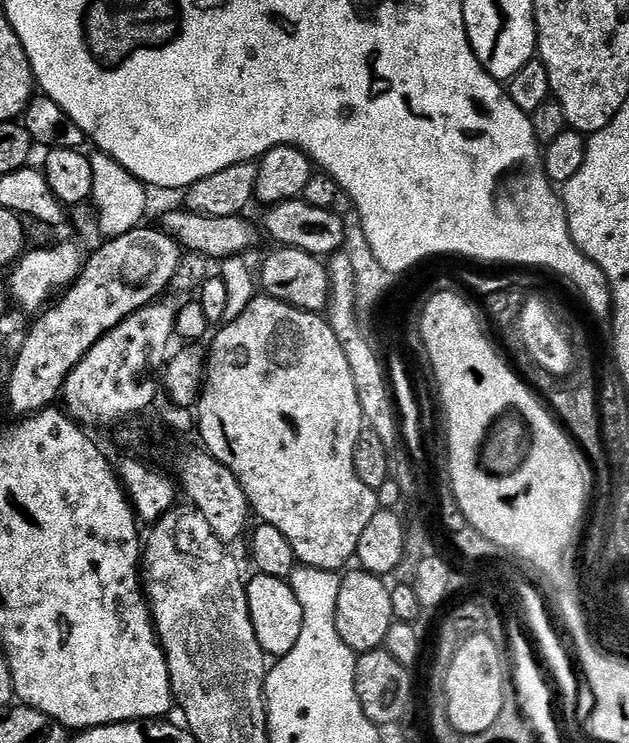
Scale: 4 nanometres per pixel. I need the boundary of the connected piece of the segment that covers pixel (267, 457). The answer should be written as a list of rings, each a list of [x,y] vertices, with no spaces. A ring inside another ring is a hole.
[[[257,294],[238,318],[225,323],[217,332],[220,333],[217,336],[215,333],[211,337],[210,347],[207,349],[204,387],[199,403],[194,408],[195,423],[198,425],[200,440],[204,443],[201,445],[211,456],[218,458],[222,466],[229,468],[234,478],[238,478],[248,499],[249,509],[255,515],[257,512],[263,523],[275,526],[276,529],[282,530],[282,534],[286,534],[286,539],[290,541],[290,546],[294,546],[294,554],[301,565],[331,572],[347,569],[349,567],[347,564],[353,563],[358,550],[358,541],[362,539],[362,530],[366,530],[370,518],[374,518],[374,514],[381,511],[381,506],[377,489],[362,486],[362,478],[354,474],[354,446],[358,446],[358,438],[366,427],[366,421],[362,406],[359,405],[354,377],[346,360],[346,351],[342,350],[342,345],[335,337],[334,330],[331,329],[329,321],[323,315],[303,312],[301,308],[275,300],[267,294]]]

